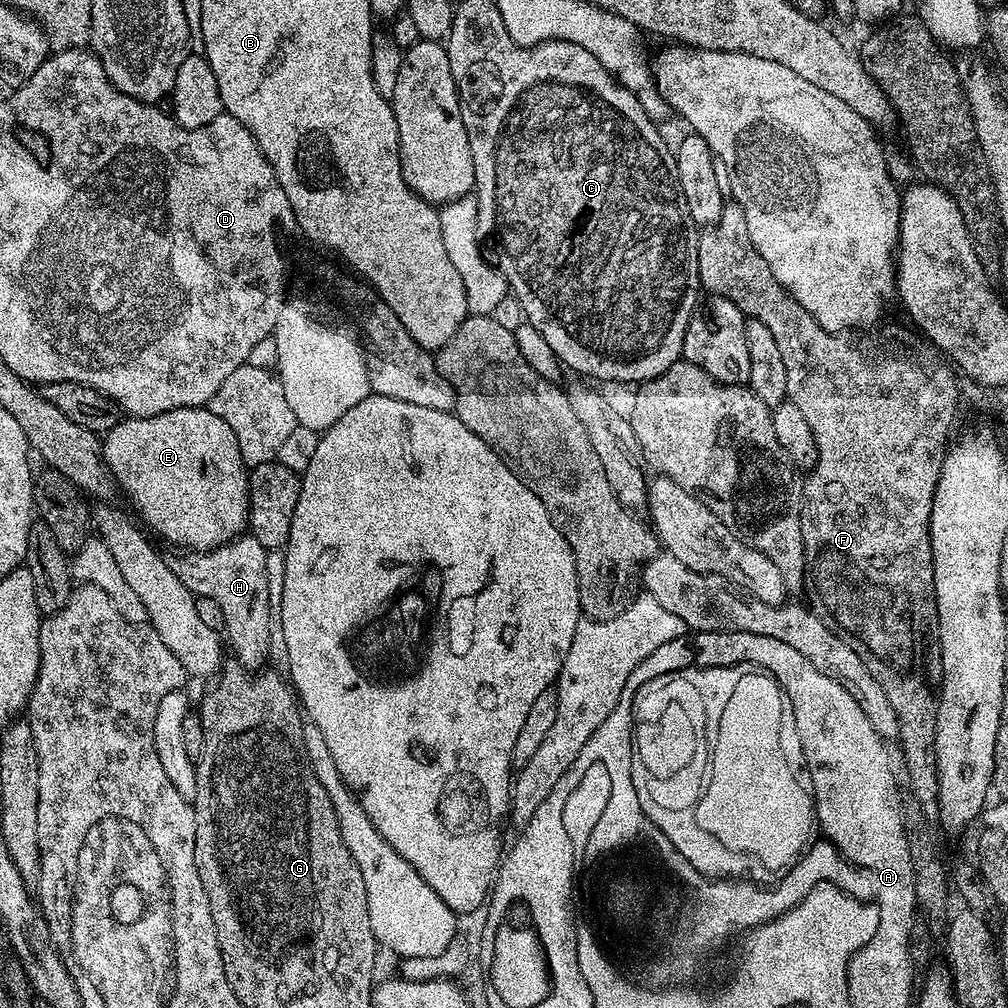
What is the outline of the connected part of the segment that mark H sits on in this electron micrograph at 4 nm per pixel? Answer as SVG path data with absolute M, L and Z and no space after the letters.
M241 534L228 544L223 544L217 548L212 548L209 552L193 552L191 550L181 551L180 556L171 557L170 563L178 582L186 586L192 595L214 598L218 602L218 607L222 609L224 615L224 632L230 650L236 654L235 661L243 666L247 672L253 674L261 671L265 667L264 663L269 663L272 651L272 630L274 627L274 597L270 594L270 586L266 582L266 558L269 549L258 542L251 534Z

